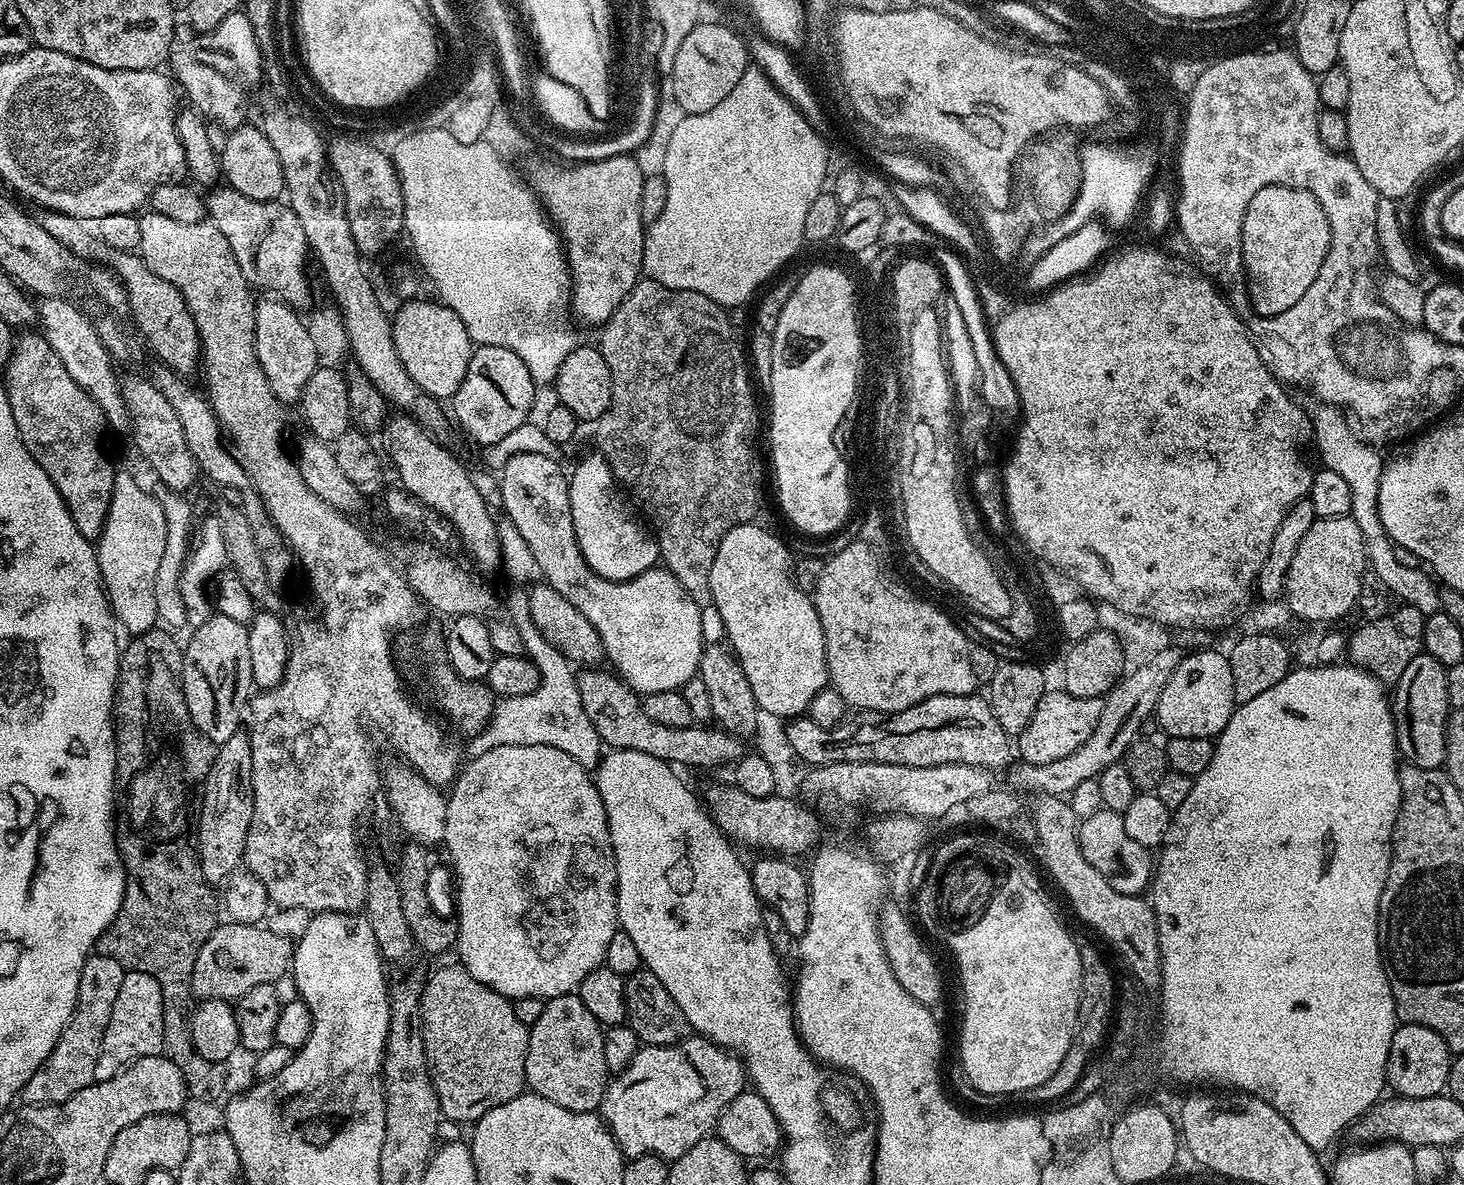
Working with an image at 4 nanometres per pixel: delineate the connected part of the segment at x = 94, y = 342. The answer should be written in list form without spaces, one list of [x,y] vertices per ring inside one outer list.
[[[61,295],[43,297],[37,305],[39,323],[44,326],[43,336],[50,342],[50,346],[61,358],[66,370],[80,386],[98,403],[104,412],[105,423],[112,429],[124,431],[129,427],[130,415],[121,381],[114,372],[113,357],[105,349],[104,343],[97,334],[92,318],[82,314],[81,310]]]

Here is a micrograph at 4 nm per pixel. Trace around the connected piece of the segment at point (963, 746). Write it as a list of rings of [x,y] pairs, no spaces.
[[[978,694],[975,700],[936,700],[936,727],[934,730],[917,730],[913,735],[907,734],[904,744],[900,740],[889,748],[888,759],[893,755],[894,764],[901,764],[900,756],[904,756],[904,764],[908,767],[932,767],[939,764],[962,763],[976,764],[978,767],[991,770],[1007,769],[1014,756],[1014,748],[1010,745],[1010,737],[1002,730],[998,718],[994,718],[992,705],[983,695]]]

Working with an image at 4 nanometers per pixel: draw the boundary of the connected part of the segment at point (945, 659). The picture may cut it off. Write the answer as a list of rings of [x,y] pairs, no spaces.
[[[863,542],[848,544],[824,560],[822,578],[814,593],[816,613],[824,631],[824,649],[831,687],[844,699],[845,705],[864,708],[865,713],[889,714],[912,708],[932,695],[970,695],[977,691],[976,672],[968,653],[964,632],[951,620],[944,608],[939,612],[912,604],[904,620],[904,600],[880,584],[880,572],[872,564],[870,546]]]

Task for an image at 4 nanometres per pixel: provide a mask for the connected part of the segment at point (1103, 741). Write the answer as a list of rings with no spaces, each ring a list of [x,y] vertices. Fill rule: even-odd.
[[[1167,646],[1153,656],[1148,656],[1145,664],[1138,665],[1130,674],[1128,672],[1103,697],[1102,718],[1098,718],[1098,726],[1094,726],[1094,734],[1090,734],[1090,738],[1086,738],[1086,742],[1082,742],[1082,746],[1078,746],[1074,754],[1066,754],[1066,758],[1058,758],[1058,762],[1045,764],[1016,762],[1007,769],[1006,775],[1017,784],[1015,785],[1017,789],[1026,788],[1036,791],[1036,794],[1061,798],[1067,797],[1087,779],[1097,779],[1102,774],[1102,770],[1106,770],[1106,766],[1119,764],[1125,759],[1125,753],[1133,744],[1140,723],[1147,716],[1151,717],[1155,713],[1162,690],[1166,682],[1170,682],[1170,674],[1174,674],[1181,659],[1182,652],[1173,646]]]

